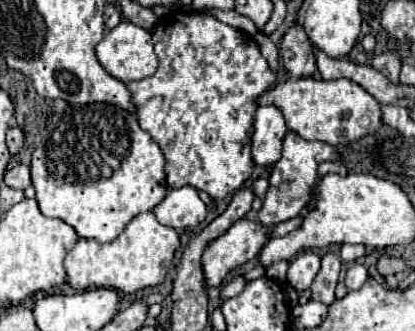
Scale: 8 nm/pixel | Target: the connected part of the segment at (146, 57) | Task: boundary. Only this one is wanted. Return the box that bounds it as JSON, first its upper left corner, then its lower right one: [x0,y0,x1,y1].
[95,20,159,84]

